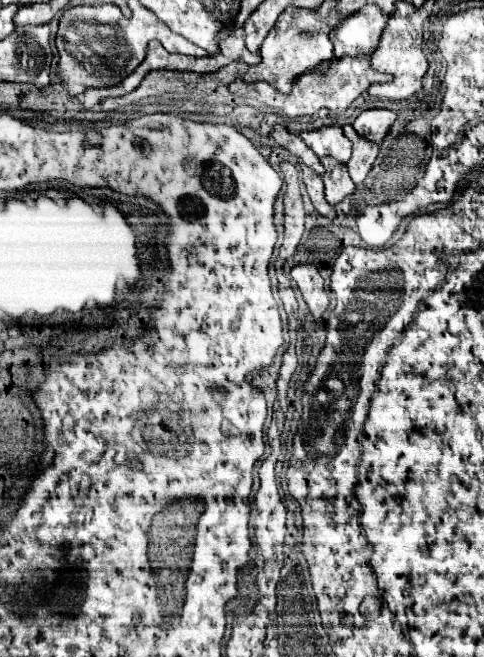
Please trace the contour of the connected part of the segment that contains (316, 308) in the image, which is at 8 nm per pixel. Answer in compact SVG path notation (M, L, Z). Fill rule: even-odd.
M299 263L292 267L291 277L296 280L304 300L310 306L310 312L316 320L322 318L324 310L328 308L328 292L324 290L324 280L316 266L310 263Z

